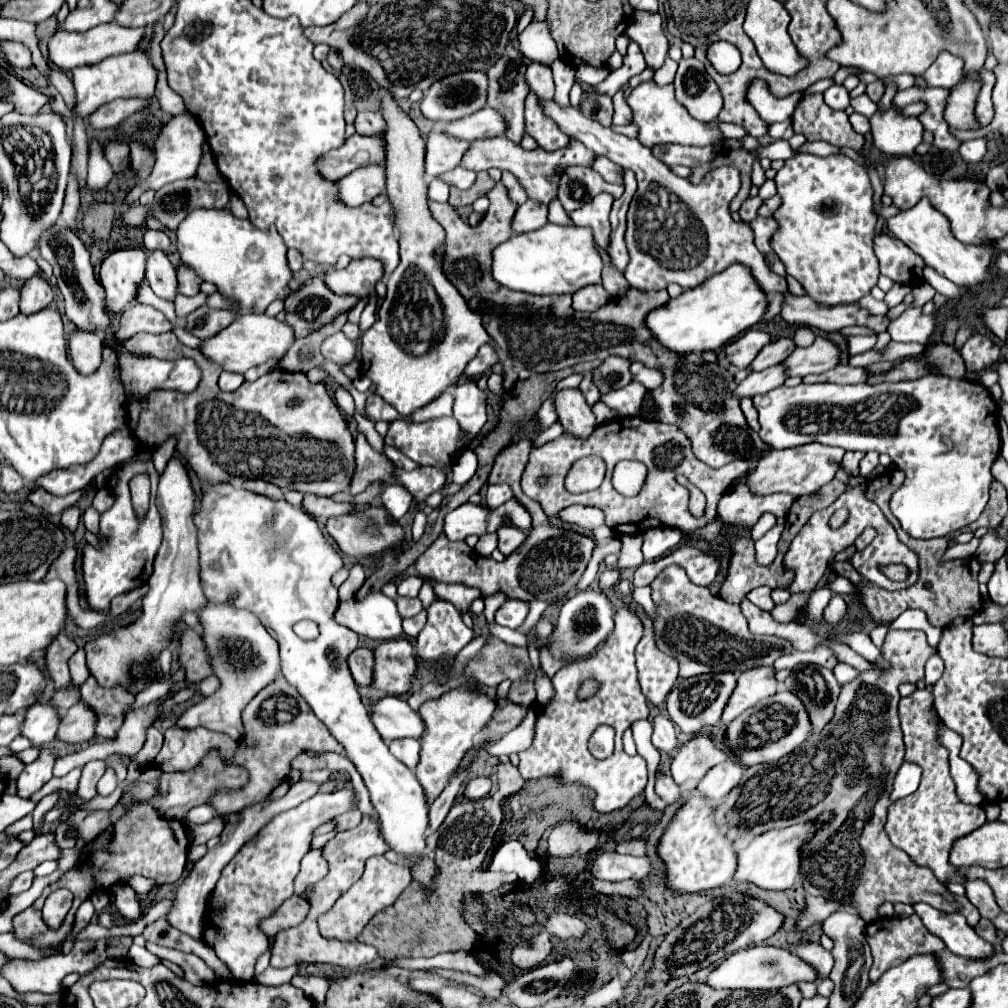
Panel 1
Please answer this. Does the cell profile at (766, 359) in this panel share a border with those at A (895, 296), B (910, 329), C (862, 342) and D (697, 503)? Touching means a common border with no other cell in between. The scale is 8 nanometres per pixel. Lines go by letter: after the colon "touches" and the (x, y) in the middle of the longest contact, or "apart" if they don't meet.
A: apart
B: apart
C: apart
D: apart

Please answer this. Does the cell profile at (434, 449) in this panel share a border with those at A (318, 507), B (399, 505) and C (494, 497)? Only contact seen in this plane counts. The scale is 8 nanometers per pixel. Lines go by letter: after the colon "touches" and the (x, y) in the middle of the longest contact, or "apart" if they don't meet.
A: apart
B: apart
C: apart

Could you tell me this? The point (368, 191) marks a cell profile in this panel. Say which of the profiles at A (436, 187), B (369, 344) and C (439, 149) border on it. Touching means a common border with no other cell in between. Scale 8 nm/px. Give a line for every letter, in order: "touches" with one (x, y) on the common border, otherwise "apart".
A: apart
B: touches (385, 176)
C: apart

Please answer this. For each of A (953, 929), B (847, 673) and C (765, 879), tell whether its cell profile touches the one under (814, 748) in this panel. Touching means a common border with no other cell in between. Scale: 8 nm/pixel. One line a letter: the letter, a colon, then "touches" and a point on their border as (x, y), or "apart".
A: touches (946, 911)
B: touches (850, 680)
C: touches (793, 824)

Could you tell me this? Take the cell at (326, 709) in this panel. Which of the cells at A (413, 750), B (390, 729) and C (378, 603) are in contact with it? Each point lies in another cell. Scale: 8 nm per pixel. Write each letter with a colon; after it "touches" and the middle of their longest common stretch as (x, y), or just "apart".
A: touches (399, 760)
B: touches (377, 729)
C: touches (344, 624)

